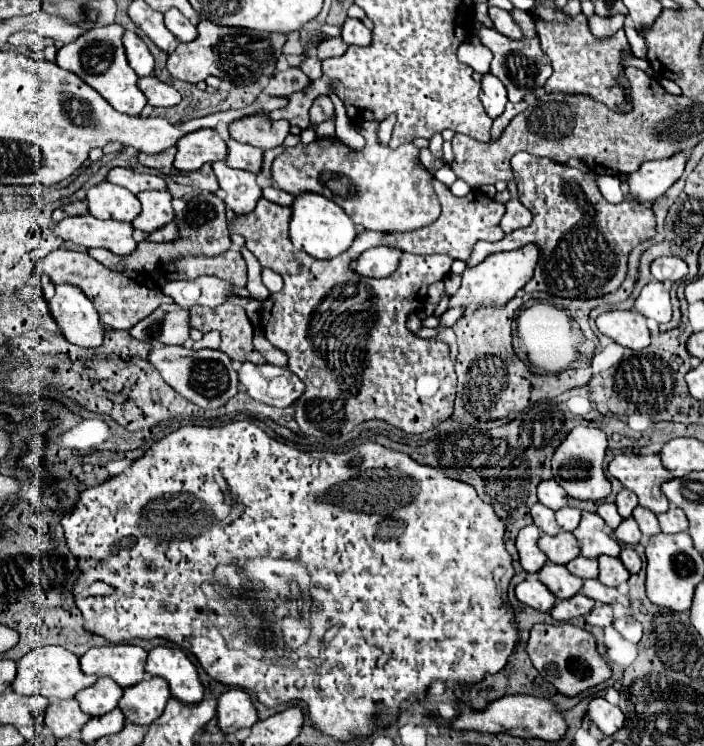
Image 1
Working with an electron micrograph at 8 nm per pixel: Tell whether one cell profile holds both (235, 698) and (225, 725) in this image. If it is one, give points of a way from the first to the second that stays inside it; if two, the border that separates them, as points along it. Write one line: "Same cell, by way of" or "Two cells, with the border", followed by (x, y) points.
Same cell, by way of (222, 718)

